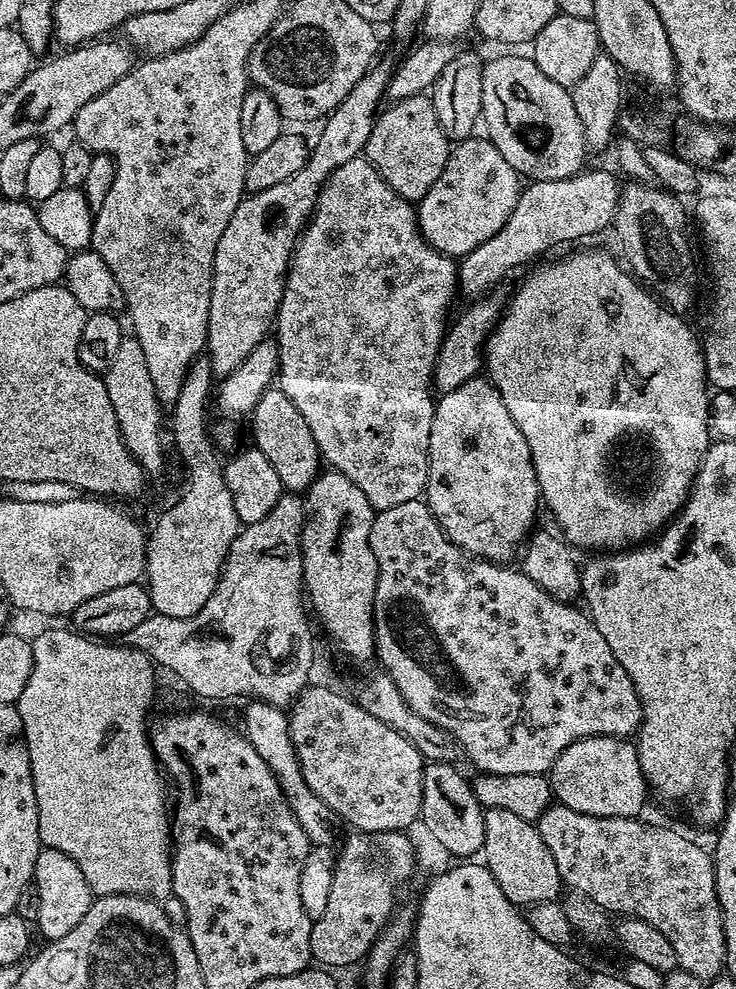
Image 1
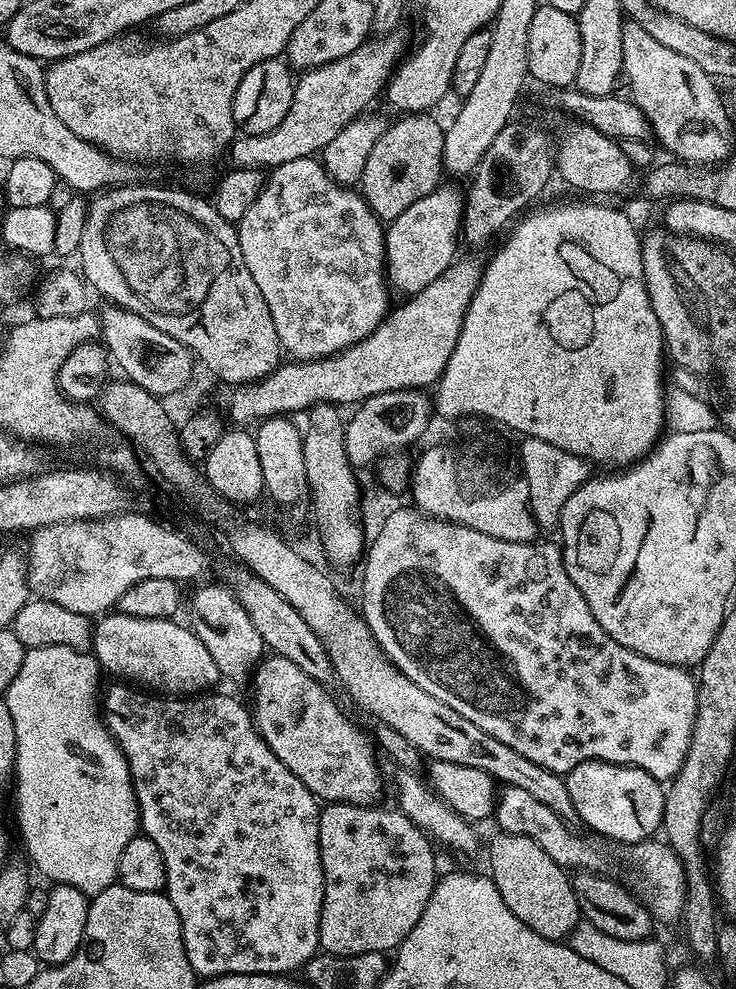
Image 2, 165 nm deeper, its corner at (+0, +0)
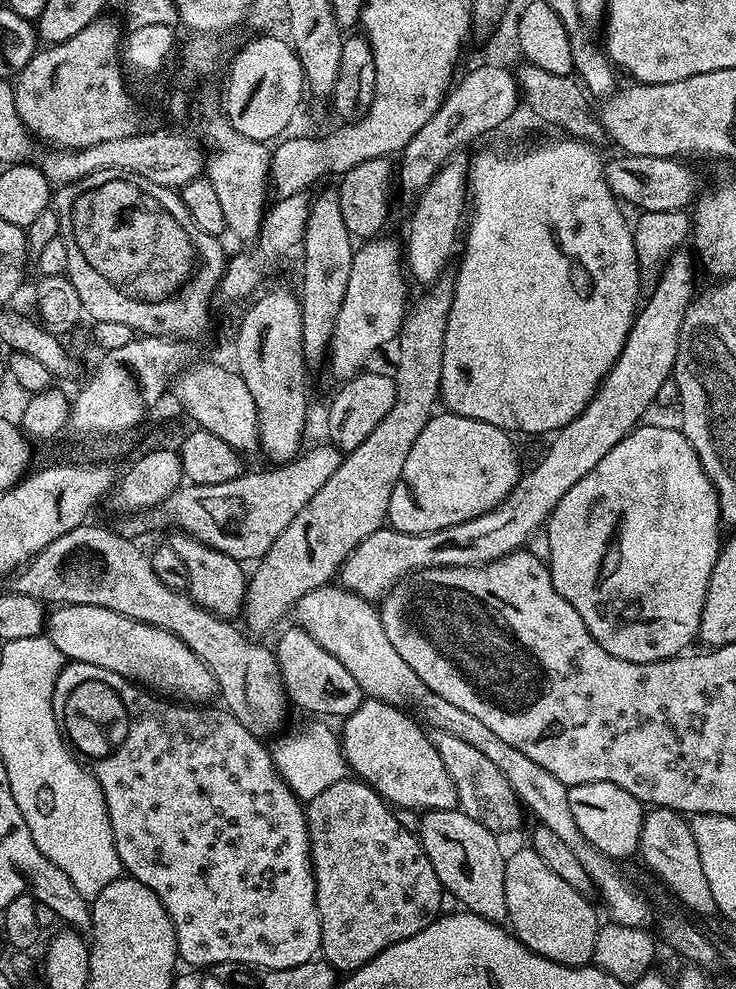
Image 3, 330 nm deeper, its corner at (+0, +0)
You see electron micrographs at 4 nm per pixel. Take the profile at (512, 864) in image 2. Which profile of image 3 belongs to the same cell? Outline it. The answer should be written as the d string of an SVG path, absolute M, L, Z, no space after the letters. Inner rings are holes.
M530 846L520 848L504 861L504 881L506 882L507 923L516 937L534 954L550 958L562 966L582 968L593 963L594 942L602 920L596 917L589 897L574 890Z

